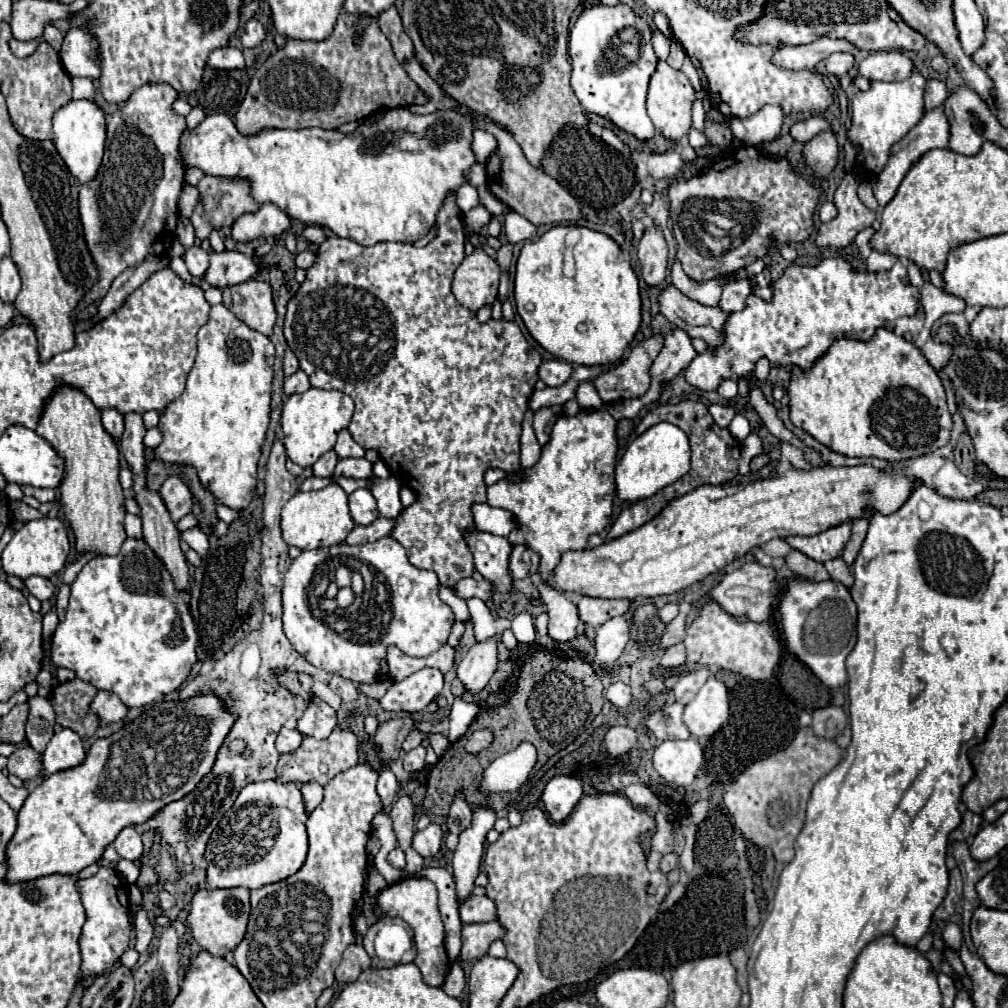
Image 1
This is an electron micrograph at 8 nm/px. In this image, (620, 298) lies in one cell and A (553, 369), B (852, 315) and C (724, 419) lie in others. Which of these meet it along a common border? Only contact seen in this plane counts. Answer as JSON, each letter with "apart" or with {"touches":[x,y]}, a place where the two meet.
{"A":{"touches":[565,360]},"B":"apart","C":"apart"}

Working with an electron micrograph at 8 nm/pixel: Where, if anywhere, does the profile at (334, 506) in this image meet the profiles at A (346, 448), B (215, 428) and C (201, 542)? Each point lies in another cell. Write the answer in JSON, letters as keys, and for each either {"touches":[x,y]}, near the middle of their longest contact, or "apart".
{"A":"apart","B":"apart","C":"apart"}

